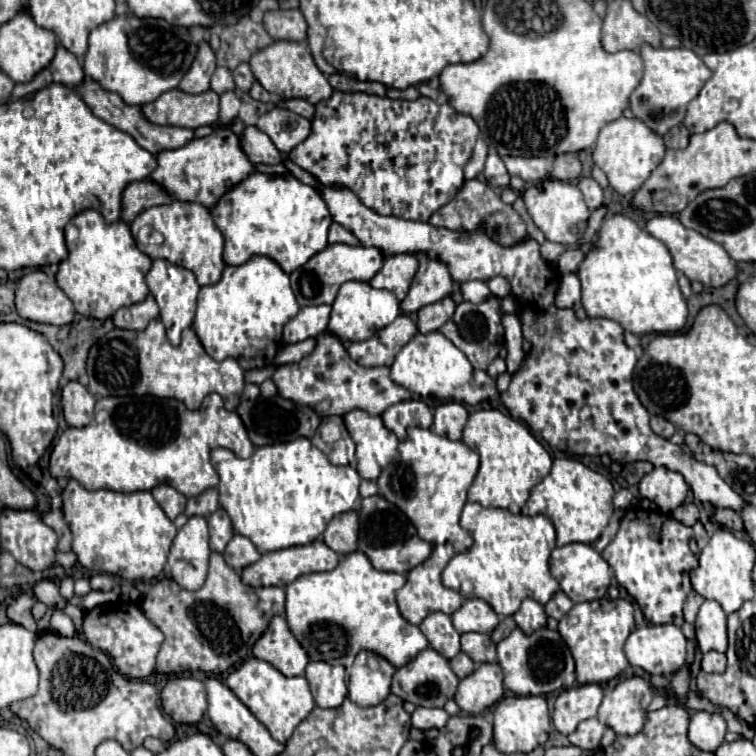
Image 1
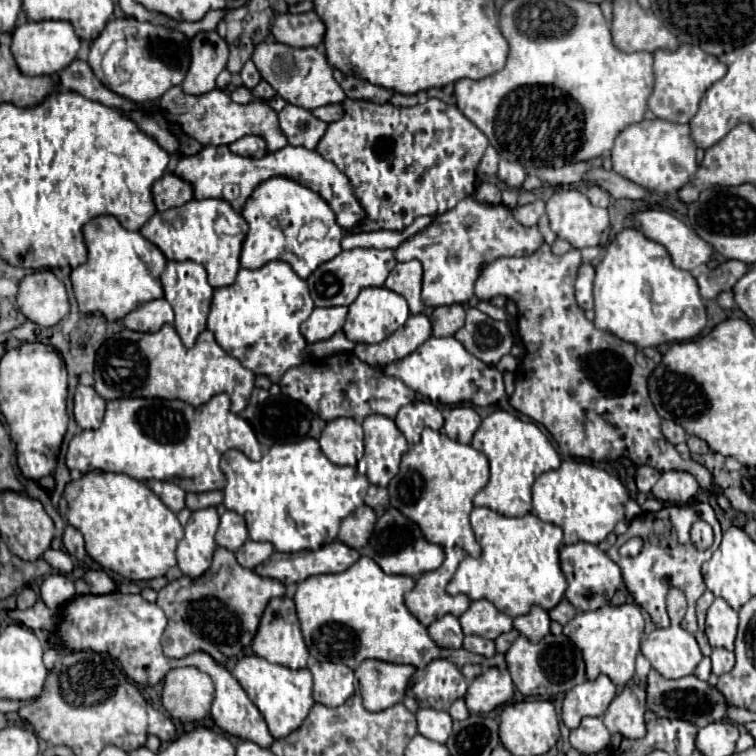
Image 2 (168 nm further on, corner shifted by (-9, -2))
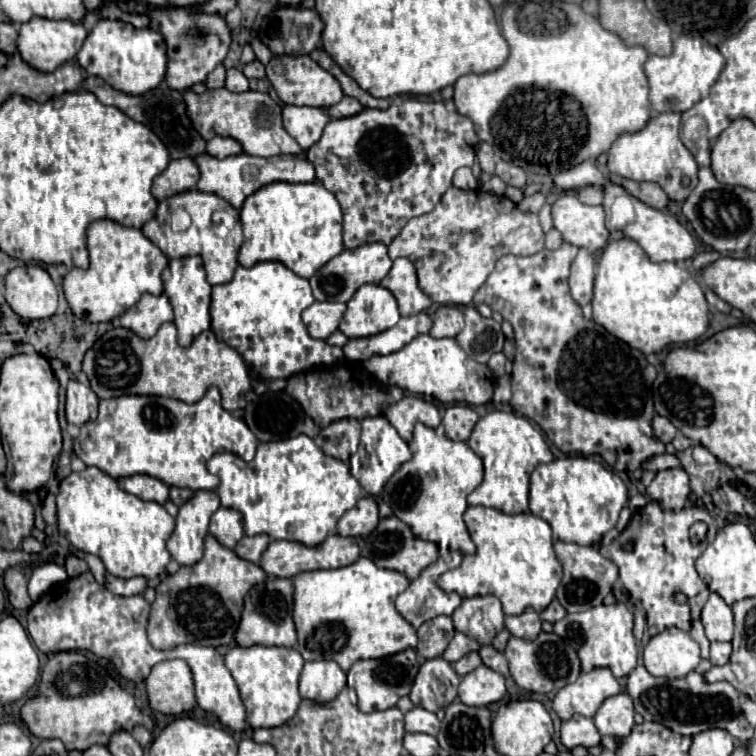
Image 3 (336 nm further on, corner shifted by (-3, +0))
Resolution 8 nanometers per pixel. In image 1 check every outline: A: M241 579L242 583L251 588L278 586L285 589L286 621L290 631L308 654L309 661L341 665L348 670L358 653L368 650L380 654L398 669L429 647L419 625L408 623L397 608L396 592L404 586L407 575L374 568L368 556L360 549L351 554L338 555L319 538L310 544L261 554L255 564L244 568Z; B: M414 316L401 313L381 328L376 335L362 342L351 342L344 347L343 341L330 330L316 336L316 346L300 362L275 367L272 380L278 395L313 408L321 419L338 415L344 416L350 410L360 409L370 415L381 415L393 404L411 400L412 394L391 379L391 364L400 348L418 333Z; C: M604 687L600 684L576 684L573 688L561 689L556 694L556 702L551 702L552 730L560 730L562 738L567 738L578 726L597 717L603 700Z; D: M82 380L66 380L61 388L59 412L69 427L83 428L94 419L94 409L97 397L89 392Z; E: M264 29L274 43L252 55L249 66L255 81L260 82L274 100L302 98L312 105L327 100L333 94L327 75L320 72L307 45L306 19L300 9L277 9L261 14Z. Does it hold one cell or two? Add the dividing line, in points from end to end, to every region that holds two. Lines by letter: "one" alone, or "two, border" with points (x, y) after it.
A: two, border (341, 555), (338, 562), (331, 569), (303, 573), (285, 588)
B: two, border (347, 347), (348, 354), (357, 363), (365, 366), (387, 365), (390, 367)
C: one
D: one
E: two, border (275, 41), (291, 40), (306, 41)

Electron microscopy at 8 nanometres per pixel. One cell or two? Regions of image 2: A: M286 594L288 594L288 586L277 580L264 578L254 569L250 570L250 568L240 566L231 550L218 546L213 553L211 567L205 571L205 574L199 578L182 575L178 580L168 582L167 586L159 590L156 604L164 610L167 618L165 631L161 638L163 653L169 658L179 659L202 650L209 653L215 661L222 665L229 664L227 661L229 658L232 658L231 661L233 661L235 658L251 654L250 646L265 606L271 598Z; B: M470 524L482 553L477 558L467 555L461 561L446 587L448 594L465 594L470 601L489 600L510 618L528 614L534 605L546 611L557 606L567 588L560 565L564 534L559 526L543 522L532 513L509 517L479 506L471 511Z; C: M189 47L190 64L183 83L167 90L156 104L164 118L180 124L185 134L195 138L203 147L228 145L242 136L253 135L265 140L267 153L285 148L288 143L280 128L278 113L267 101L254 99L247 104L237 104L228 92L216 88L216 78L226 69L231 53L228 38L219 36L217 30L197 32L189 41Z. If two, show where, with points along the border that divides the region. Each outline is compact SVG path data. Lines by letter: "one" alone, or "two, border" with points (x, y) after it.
A: one
B: one
C: two, border (180, 84), (180, 87), (186, 93), (194, 95), (215, 88)

